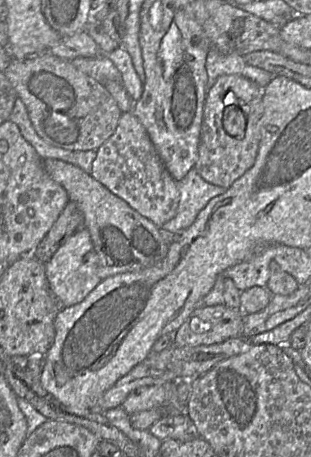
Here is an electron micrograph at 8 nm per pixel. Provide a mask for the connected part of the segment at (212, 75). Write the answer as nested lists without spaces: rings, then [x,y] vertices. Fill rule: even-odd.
[[[212,48],[207,56],[206,72],[208,89],[214,85],[219,77],[224,75],[240,75],[263,89],[270,84],[273,78],[269,72],[247,64],[243,56],[223,54]]]

